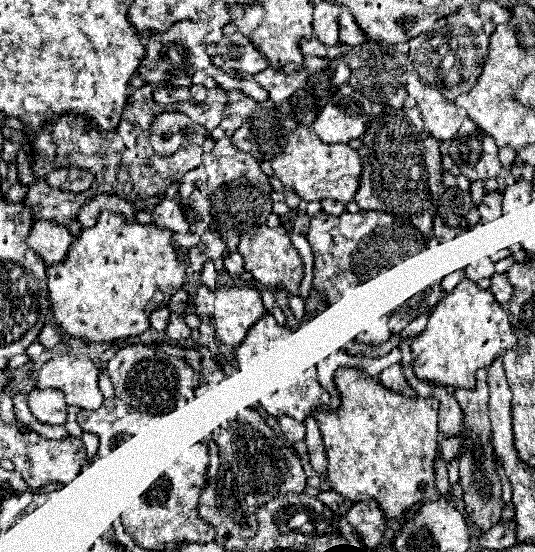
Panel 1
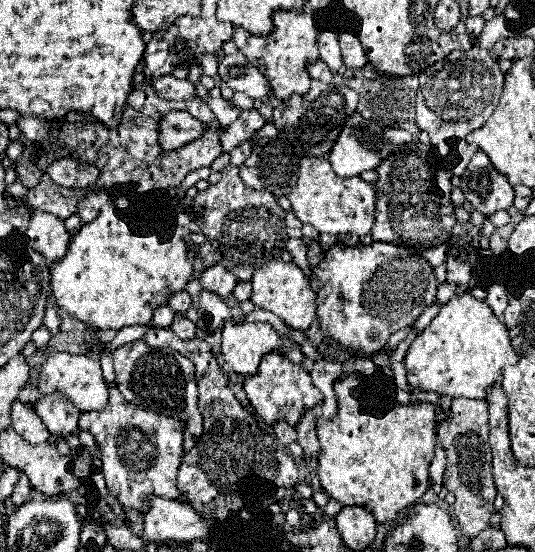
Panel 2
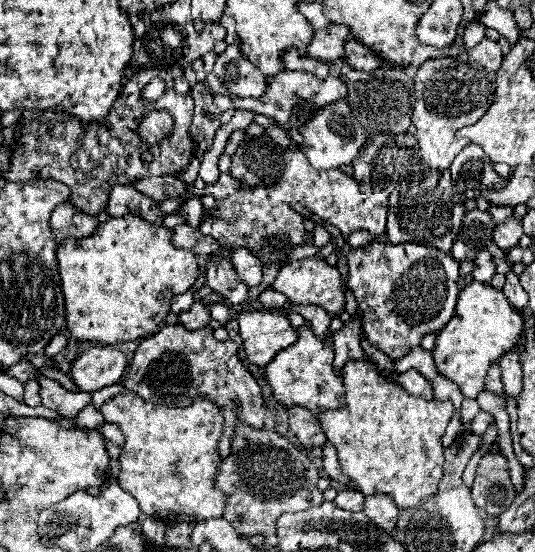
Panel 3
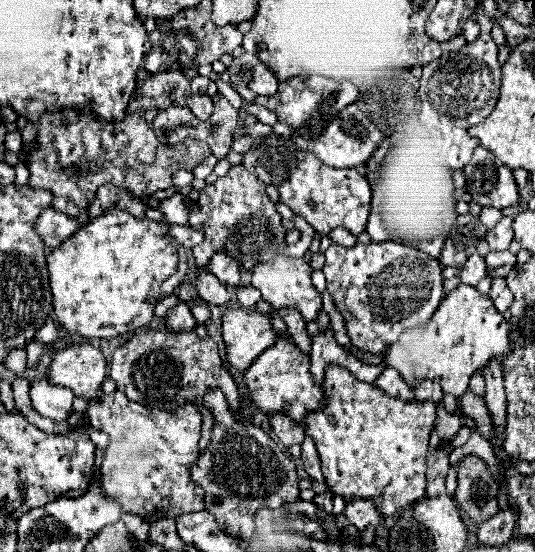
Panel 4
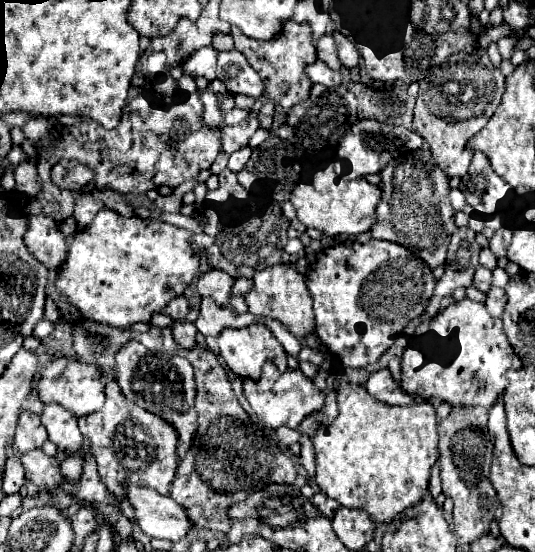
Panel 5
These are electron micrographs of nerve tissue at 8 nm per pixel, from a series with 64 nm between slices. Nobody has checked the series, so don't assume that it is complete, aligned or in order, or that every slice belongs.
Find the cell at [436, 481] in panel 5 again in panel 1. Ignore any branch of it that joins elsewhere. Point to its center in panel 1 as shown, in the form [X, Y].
[450, 447]

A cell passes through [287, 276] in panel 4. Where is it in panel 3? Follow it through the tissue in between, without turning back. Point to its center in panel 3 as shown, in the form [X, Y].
[308, 282]

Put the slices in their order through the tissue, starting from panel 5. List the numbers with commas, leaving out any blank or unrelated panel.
5, 2, 1, 4, 3

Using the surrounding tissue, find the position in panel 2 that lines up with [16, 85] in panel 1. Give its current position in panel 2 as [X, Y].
[22, 83]

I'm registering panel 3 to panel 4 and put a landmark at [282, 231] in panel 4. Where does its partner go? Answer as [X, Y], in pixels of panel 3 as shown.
[306, 235]

